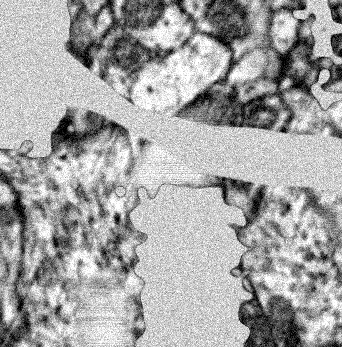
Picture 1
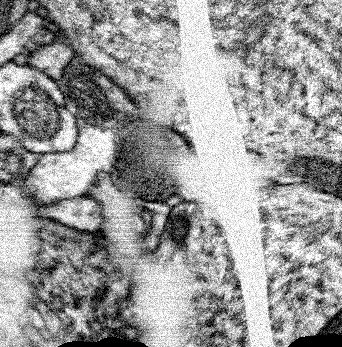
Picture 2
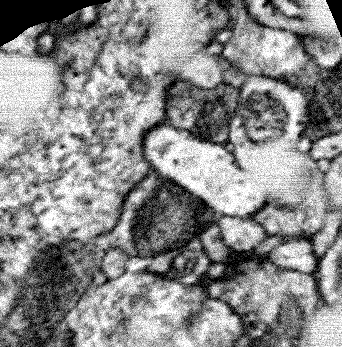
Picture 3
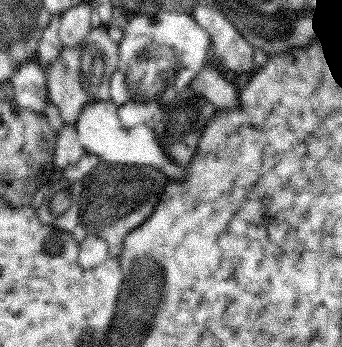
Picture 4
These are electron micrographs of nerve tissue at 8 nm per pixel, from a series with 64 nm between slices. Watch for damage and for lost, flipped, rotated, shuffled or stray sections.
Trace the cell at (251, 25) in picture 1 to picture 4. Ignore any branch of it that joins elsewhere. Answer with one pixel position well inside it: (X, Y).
(89, 72)

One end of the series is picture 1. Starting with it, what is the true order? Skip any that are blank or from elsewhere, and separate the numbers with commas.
1, 3, 4, 2

